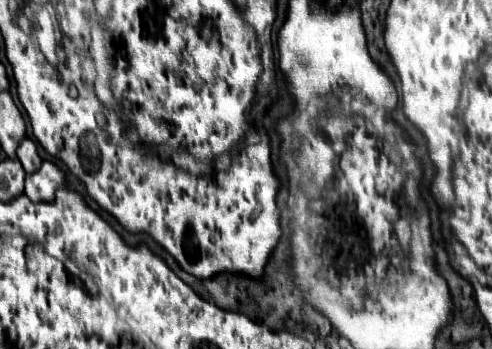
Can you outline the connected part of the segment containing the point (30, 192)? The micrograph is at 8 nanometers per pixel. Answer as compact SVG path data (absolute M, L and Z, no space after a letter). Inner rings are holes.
M44 162L38 172L26 176L24 194L32 202L52 202L56 190L66 184L68 184L66 172L62 168L58 168L54 162Z

